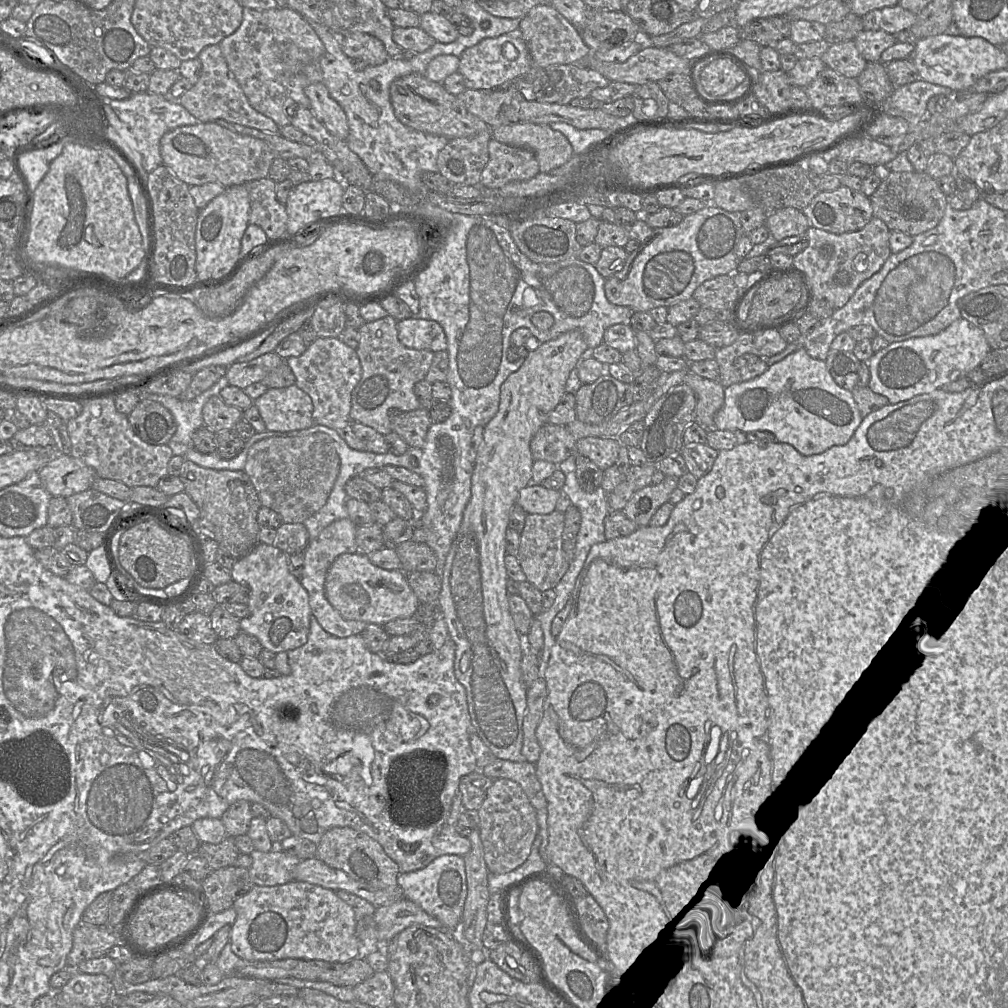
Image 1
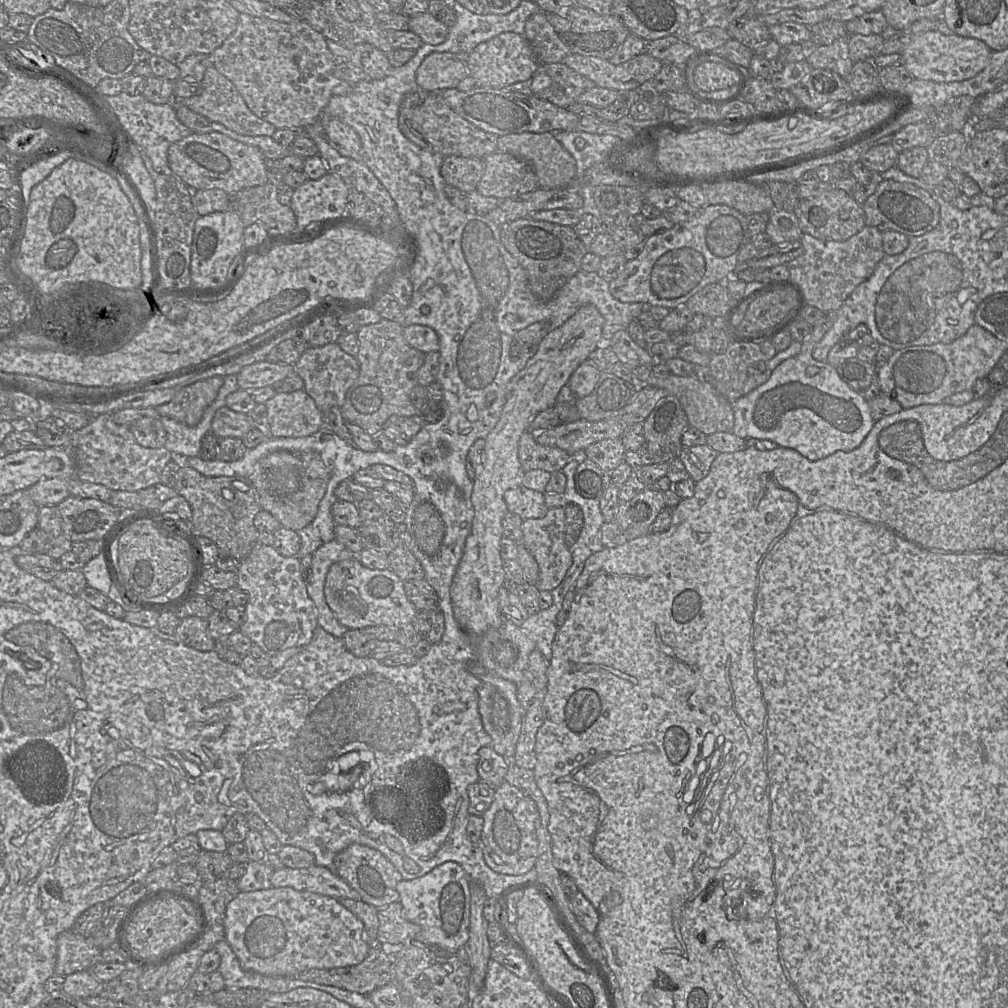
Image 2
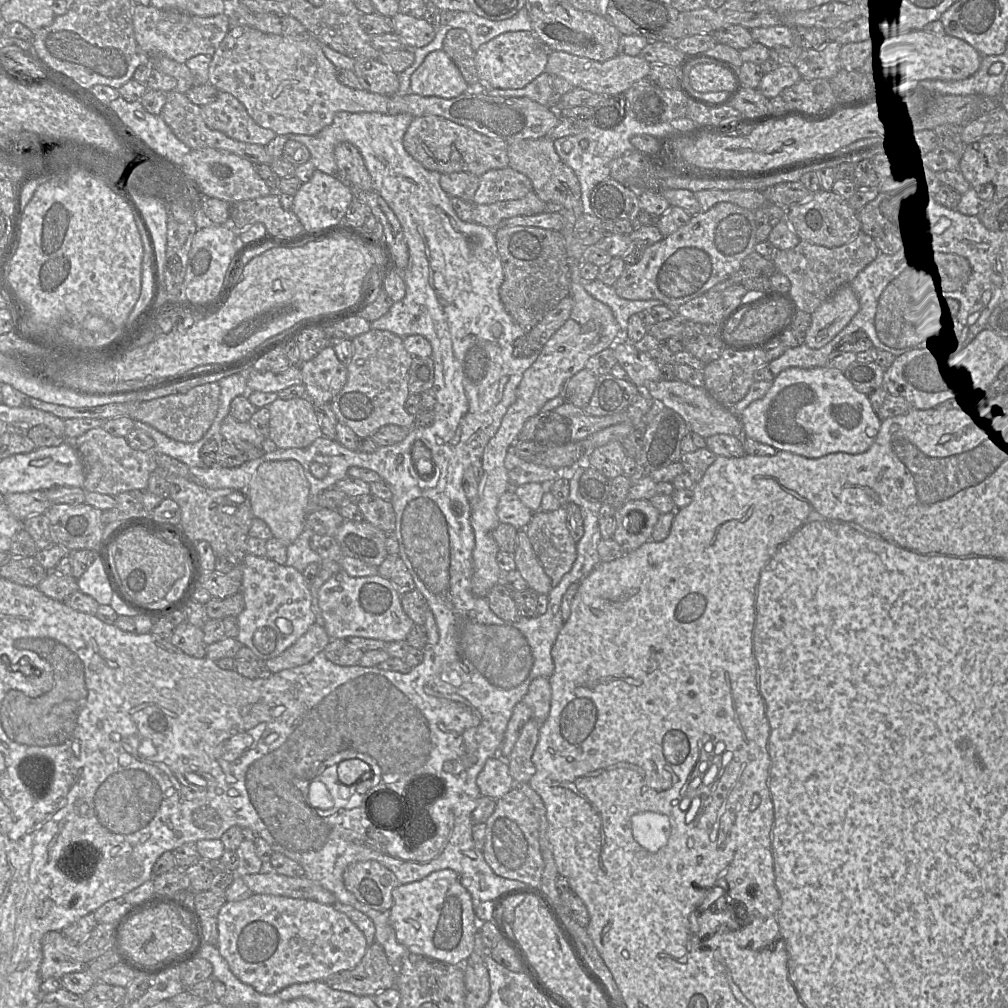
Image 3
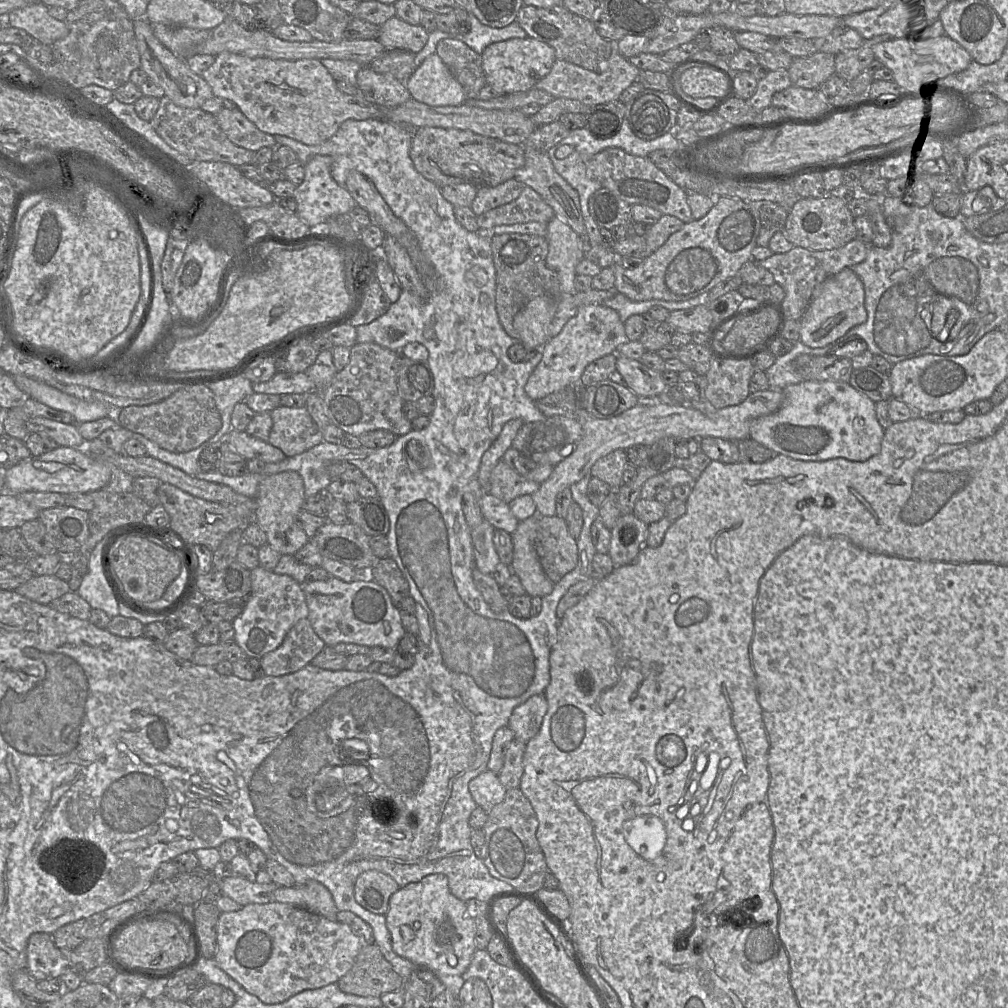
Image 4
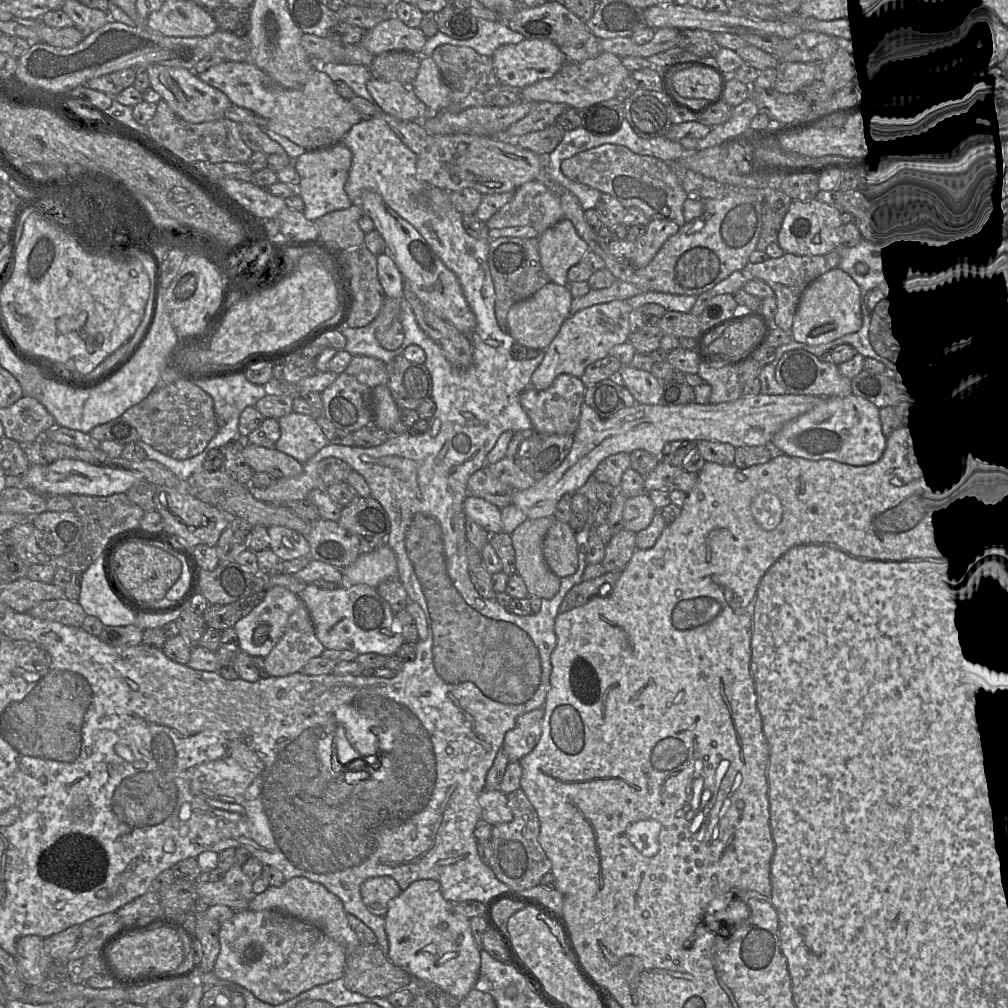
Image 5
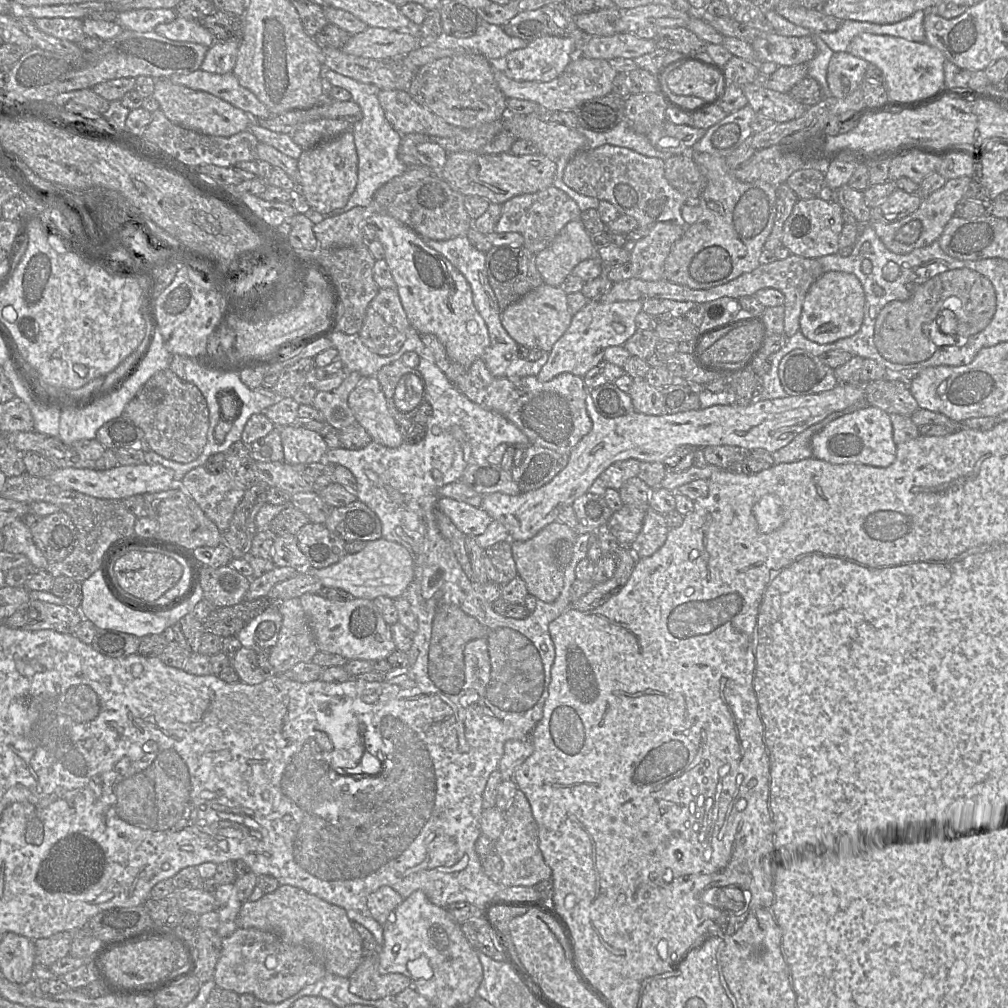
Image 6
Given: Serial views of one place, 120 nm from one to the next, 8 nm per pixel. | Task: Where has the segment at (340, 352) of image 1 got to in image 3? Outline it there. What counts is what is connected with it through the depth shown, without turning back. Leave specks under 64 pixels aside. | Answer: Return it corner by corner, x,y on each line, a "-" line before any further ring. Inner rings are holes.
331,345
299,368
306,396
314,404
330,403
347,381
347,366
340,362

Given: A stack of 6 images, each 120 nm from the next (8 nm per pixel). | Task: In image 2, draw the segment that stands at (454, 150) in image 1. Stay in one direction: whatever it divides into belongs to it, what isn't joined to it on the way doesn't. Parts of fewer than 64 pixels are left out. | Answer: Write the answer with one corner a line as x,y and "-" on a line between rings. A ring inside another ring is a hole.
446,156
441,166
445,183
458,188
464,194
477,190
484,173
484,160
461,156

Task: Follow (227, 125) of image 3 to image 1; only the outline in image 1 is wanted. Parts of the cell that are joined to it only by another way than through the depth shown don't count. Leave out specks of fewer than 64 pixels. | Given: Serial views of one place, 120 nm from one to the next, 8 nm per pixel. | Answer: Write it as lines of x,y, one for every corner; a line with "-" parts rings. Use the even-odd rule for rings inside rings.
219,44
204,48
197,58
202,63
201,76
198,82
178,99
179,104
201,123
222,119
266,133
279,134
280,127
272,119
259,113
250,105
246,95
230,71

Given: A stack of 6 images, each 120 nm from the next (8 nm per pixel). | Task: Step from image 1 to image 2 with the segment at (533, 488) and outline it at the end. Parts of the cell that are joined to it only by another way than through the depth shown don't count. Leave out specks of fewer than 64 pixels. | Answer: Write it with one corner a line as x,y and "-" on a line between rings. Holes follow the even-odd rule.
519,486
504,494
508,511
519,515
522,520
542,518
548,512
544,493

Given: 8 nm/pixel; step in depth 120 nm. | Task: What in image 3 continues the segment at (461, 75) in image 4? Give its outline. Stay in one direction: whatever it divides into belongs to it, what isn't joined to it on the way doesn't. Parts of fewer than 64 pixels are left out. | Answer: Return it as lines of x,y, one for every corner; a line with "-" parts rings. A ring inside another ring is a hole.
452,29
443,42
443,51
459,68
468,85
479,82
475,55
469,34
464,29

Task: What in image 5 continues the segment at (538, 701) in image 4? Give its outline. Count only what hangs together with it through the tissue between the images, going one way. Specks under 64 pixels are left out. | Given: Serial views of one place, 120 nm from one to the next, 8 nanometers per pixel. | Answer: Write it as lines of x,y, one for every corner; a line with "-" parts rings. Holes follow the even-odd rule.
539,708
519,716
514,728
506,732
502,749
509,762
519,761
530,753
541,736
544,709

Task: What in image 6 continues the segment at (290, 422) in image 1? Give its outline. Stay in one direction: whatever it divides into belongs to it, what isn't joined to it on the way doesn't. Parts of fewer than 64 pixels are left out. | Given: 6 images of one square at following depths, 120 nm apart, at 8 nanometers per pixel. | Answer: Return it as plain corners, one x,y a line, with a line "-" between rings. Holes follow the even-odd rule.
294,425
279,429
284,461
292,466
320,462
329,449
325,439
315,431

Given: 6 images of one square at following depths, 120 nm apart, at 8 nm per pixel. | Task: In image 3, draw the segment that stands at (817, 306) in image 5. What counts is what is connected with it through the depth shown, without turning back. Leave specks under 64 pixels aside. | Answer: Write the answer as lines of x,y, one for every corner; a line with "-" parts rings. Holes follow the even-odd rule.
851,285
840,287
811,313
804,344
812,349
823,347
850,322
858,310
859,301

